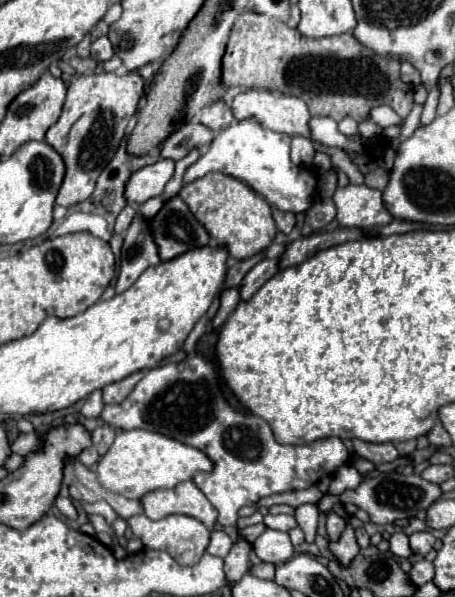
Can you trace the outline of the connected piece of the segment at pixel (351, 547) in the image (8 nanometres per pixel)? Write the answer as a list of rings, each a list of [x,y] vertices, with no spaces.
[[[351,525],[343,531],[343,535],[339,537],[339,541],[329,541],[329,551],[339,561],[339,565],[349,567],[353,563],[353,559],[359,553],[359,545],[355,541],[355,533],[353,533]]]

